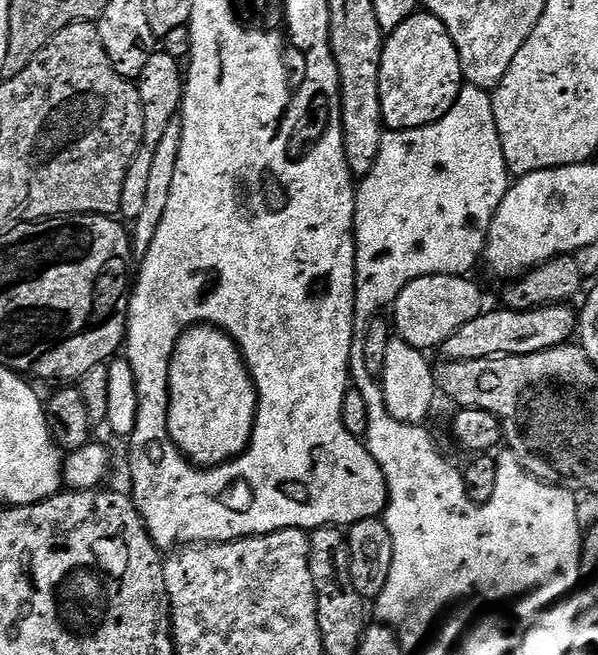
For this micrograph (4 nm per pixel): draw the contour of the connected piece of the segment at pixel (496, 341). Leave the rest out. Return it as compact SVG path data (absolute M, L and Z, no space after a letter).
M545 306L543 308L530 308L527 312L514 312L511 310L499 310L500 312L485 311L478 318L466 322L442 346L443 359L450 360L487 360L489 356L525 356L541 352L547 348L557 348L560 344L569 343L573 339L578 328L578 316L571 312L568 306Z

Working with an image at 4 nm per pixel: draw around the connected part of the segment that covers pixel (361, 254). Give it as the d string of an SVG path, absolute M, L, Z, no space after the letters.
M465 83L460 89L454 106L441 120L427 124L421 128L407 128L401 132L385 131L376 161L372 169L362 177L356 190L356 325L354 335L360 336L364 332L364 323L377 319L383 308L391 309L396 303L398 294L409 284L423 276L464 276L475 266L481 263L488 238L488 227L510 187L510 173L504 155L502 142L498 134L498 126L494 122L494 106L492 97L483 88L476 88L473 84Z

